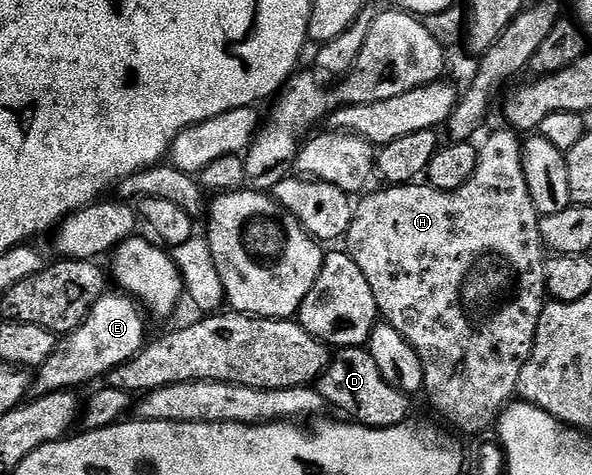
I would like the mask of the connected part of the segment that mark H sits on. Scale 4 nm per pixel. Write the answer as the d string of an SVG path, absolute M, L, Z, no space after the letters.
M506 130L493 132L481 143L475 175L465 181L461 189L442 191L430 185L418 187L420 184L412 181L406 185L384 186L384 191L375 191L372 195L364 194L364 199L354 204L355 216L345 236L345 250L353 257L353 261L357 261L361 273L365 273L365 281L369 281L373 297L377 297L382 322L393 325L393 329L397 329L397 333L401 333L401 337L405 337L405 341L413 345L417 357L421 357L425 395L431 398L432 405L456 427L456 432L464 431L465 434L471 435L470 437L482 436L487 433L483 431L489 430L490 427L492 430L498 424L499 416L516 398L521 369L525 369L525 361L529 361L537 325L549 299L545 285L545 248L543 235L539 231L541 216L533 205L533 197L529 197L529 185L525 185L524 140L514 130Z

